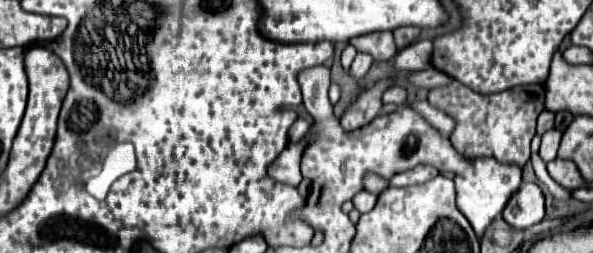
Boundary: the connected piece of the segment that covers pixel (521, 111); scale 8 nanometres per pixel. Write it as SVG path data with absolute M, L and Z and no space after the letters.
M459 81L435 87L429 91L429 103L443 113L455 117L455 129L451 133L453 147L469 157L495 157L501 163L517 163L523 167L529 159L529 145L535 135L535 121L545 109L545 85L523 85L509 91L479 95Z

